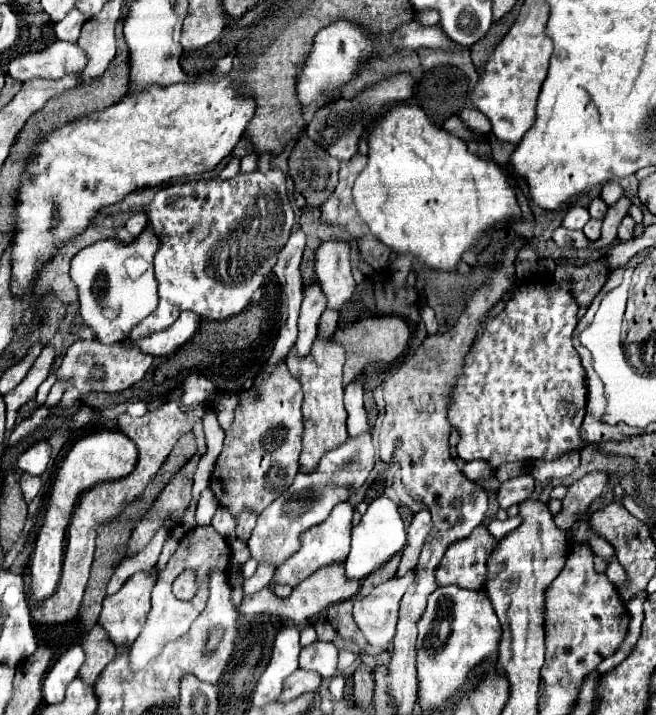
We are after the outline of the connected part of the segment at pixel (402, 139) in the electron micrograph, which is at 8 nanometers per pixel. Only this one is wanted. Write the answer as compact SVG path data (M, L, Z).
M394 104L368 136L368 166L354 184L354 204L362 222L396 254L412 254L416 260L452 272L462 254L506 218L518 218L520 208L516 192L496 162L470 154L466 142L444 128L434 126L424 110L416 104Z

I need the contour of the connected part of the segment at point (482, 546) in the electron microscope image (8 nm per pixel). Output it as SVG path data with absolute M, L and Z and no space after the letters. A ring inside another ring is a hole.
M486 526L476 528L472 536L452 544L436 570L438 586L458 584L468 590L480 590L486 576L486 558L496 544L498 540L490 536Z

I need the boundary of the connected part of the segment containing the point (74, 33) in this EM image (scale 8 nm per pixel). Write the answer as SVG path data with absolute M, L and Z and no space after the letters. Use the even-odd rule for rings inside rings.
M74 8L74 10L70 10L70 12L66 14L64 20L60 20L58 24L54 24L54 34L56 34L58 40L76 42L78 36L80 36L82 24L84 24L84 16Z

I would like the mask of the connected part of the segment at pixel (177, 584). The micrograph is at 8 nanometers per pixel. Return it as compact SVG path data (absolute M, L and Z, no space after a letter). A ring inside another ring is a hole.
M185 571L180 578L173 583L173 593L179 599L191 599L197 592L196 572Z

